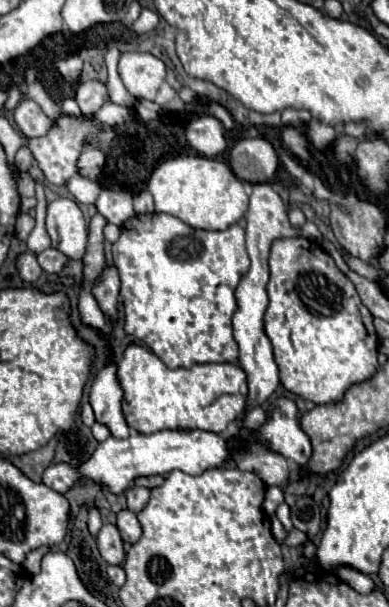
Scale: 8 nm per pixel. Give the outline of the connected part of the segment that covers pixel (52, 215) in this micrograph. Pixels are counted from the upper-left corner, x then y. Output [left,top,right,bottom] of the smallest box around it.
[47,197,87,259]

